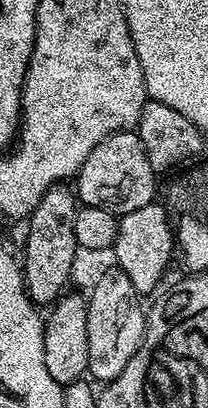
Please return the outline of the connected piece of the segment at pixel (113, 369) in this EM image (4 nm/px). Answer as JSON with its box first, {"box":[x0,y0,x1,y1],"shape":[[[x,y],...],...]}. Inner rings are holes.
{"box":[87,267,147,382],"shape":[[[116,267],[103,270],[98,275],[93,290],[87,293],[87,373],[94,382],[114,381],[123,367],[131,363],[131,355],[139,351],[141,340],[145,338],[147,313],[137,301],[140,301],[139,295],[135,287],[131,287],[131,279],[127,279],[124,271]]]}

